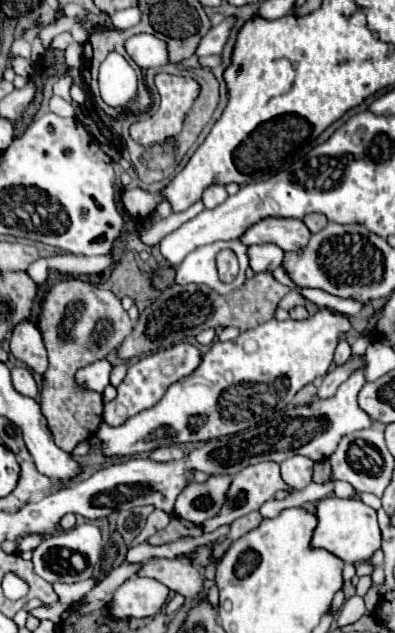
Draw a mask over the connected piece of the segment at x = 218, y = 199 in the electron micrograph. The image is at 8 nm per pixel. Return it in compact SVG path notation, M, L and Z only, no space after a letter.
M209 185L203 193L203 203L207 209L215 209L217 205L221 205L227 199L227 191L223 185Z

